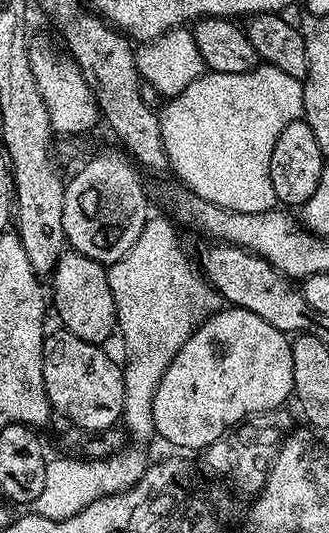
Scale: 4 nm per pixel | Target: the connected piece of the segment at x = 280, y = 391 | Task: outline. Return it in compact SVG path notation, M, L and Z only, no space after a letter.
M227 305L208 315L195 328L195 332L191 334L189 341L185 341L185 345L181 345L181 349L173 357L169 369L165 369L165 377L161 377L161 385L157 385L157 393L153 397L153 425L155 426L155 435L158 438L163 438L167 443L172 443L175 447L184 447L187 451L200 450L199 452L202 452L204 449L211 447L213 441L220 439L226 431L230 431L232 427L237 427L240 423L243 423L250 415L280 410L284 406L283 402L286 399L290 400L292 398L294 390L291 339L284 332L273 329L273 325L269 325L269 321L265 321L265 317L257 317L257 313L249 313L249 309Z

